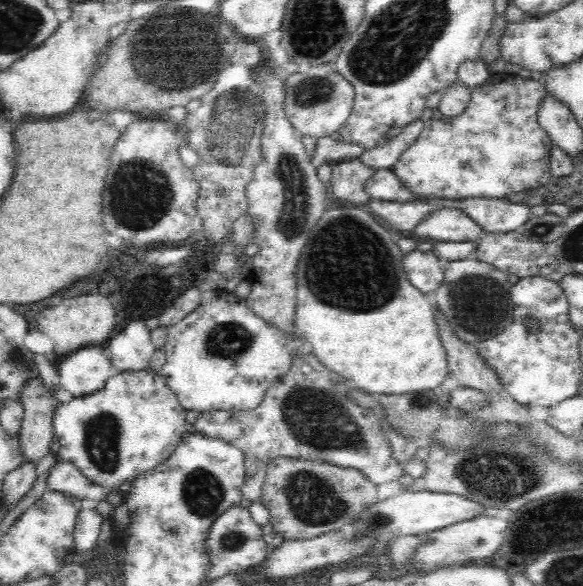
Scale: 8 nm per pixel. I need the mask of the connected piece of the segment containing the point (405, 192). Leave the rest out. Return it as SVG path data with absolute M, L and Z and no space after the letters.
M380 169L366 184L366 190L370 193L370 196L374 199L380 199L381 201L392 202L423 202L424 204L431 204L434 202L434 198L426 197L426 195L420 195L420 193L414 193L412 189L402 184L400 178L396 176L396 173L391 169Z

